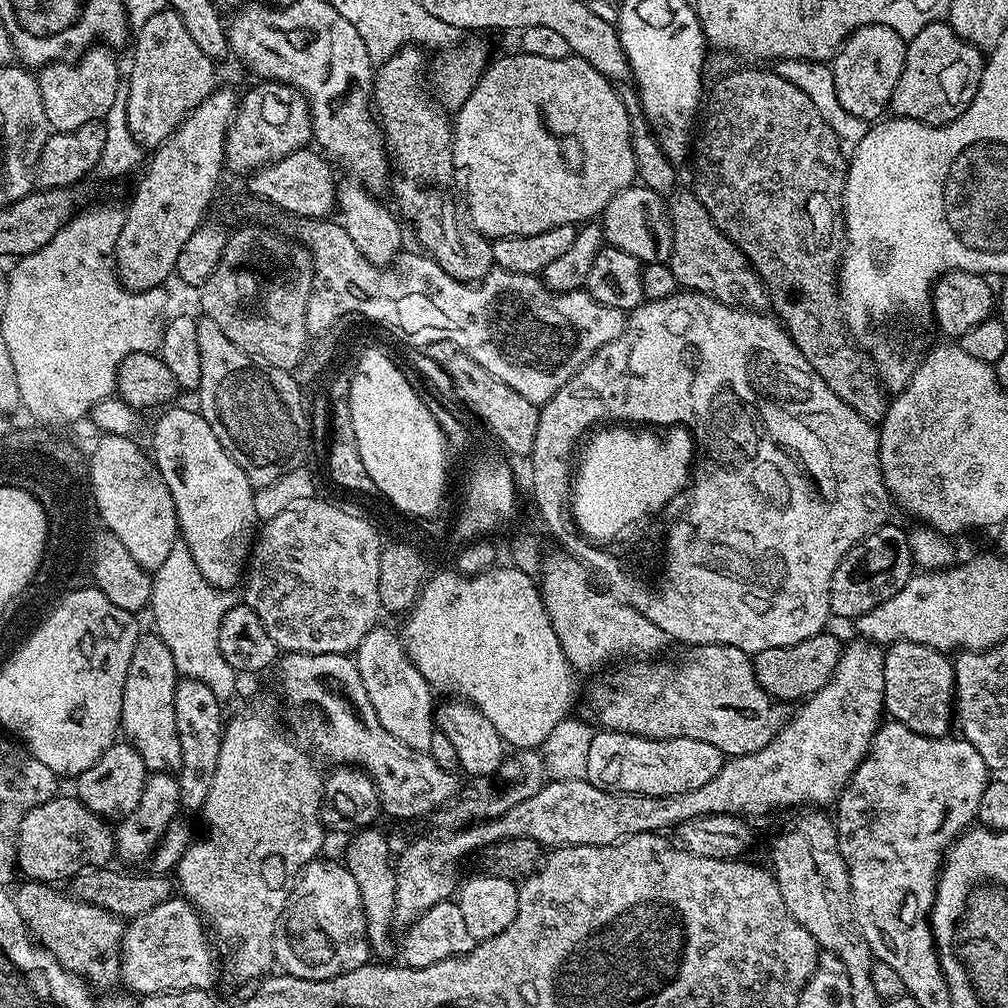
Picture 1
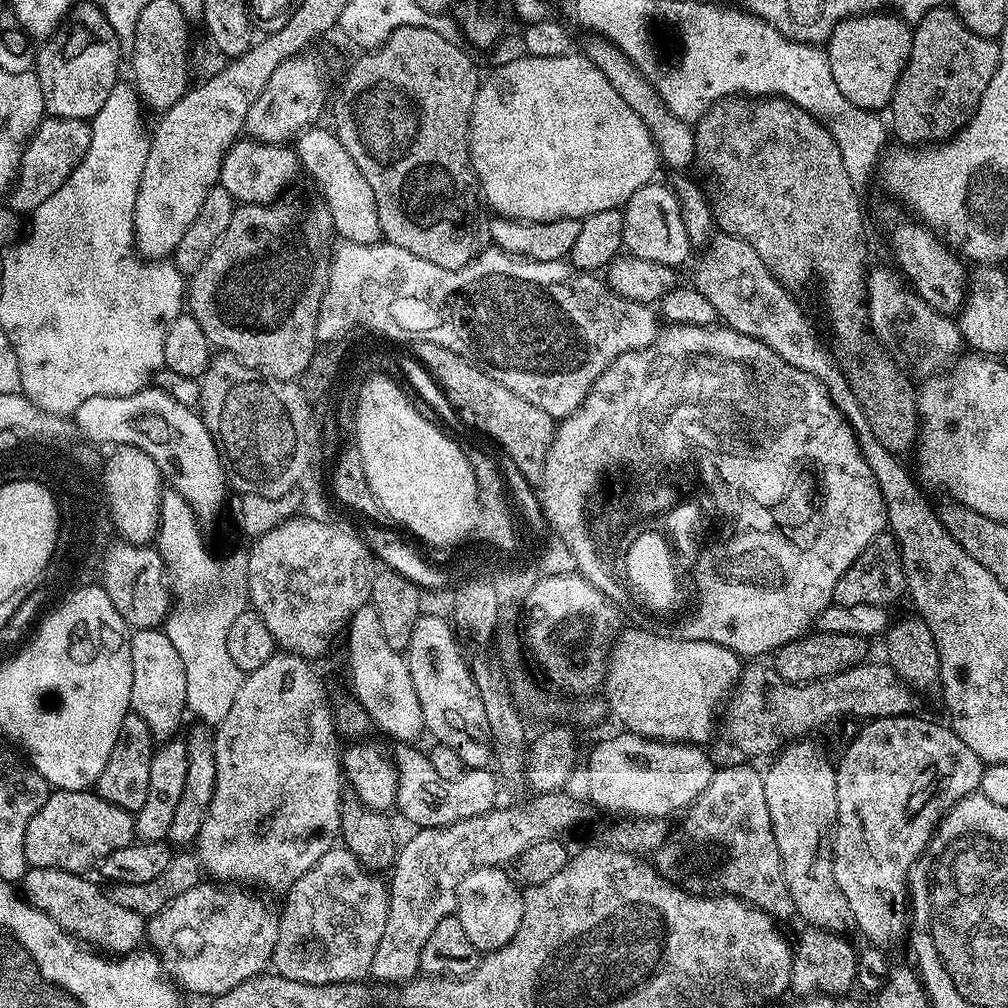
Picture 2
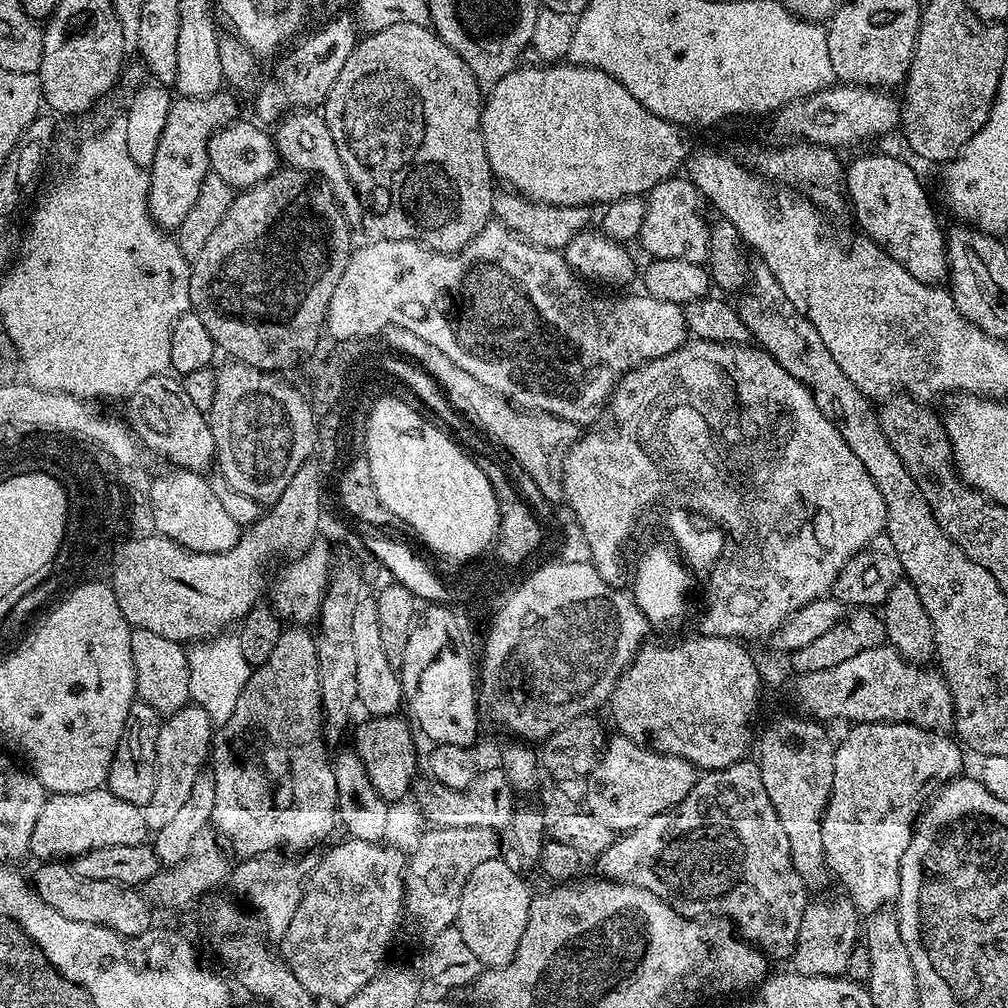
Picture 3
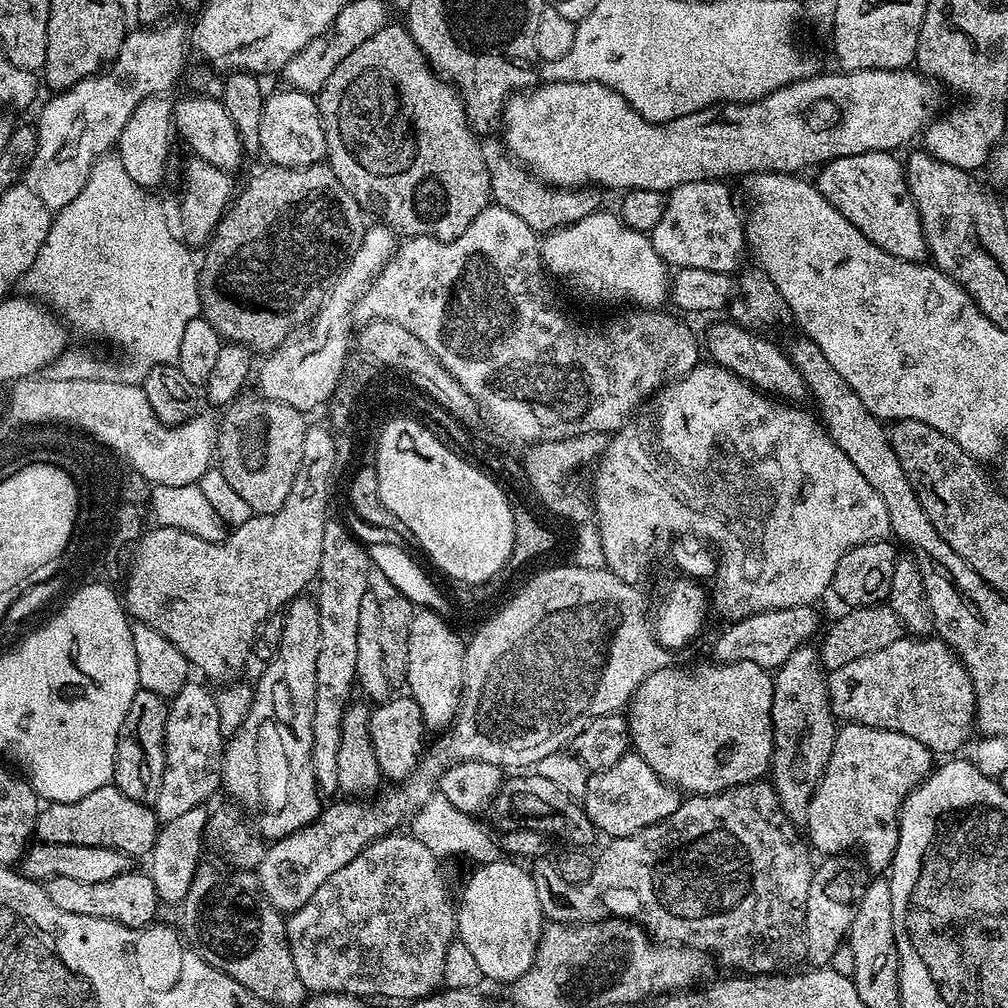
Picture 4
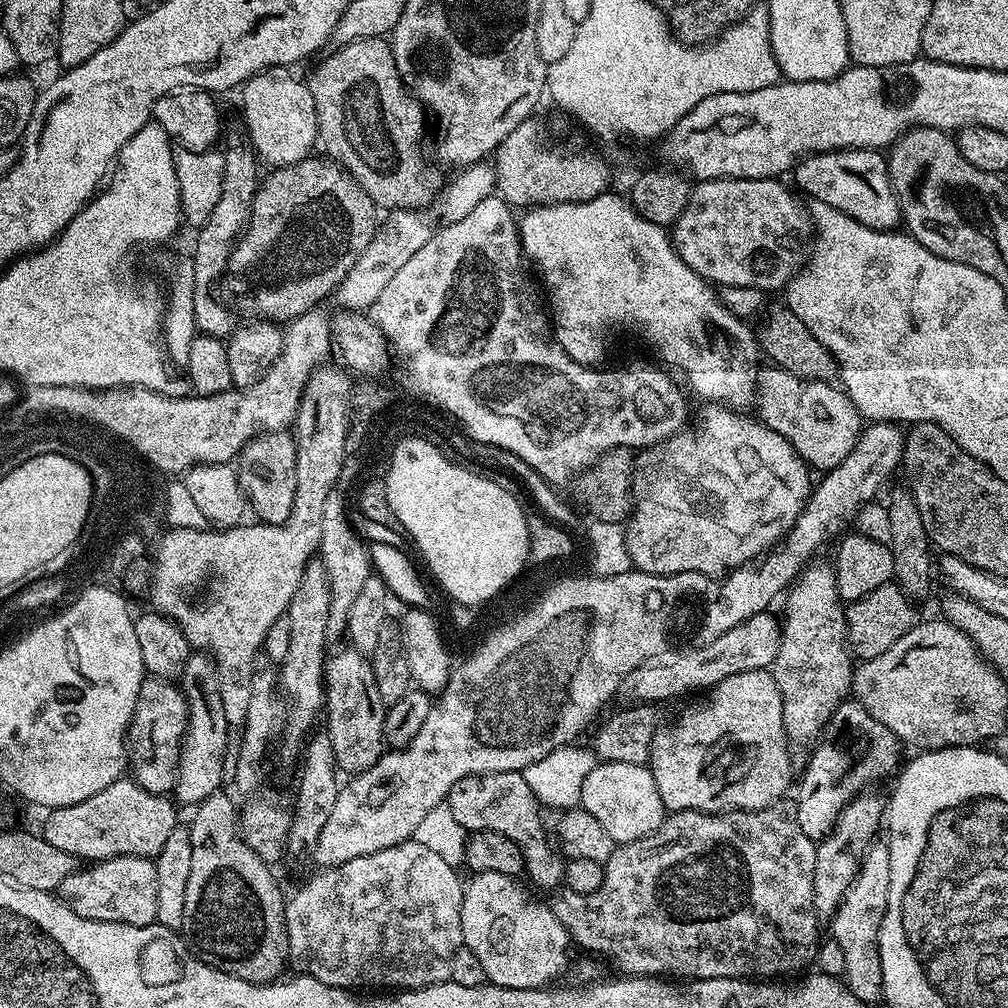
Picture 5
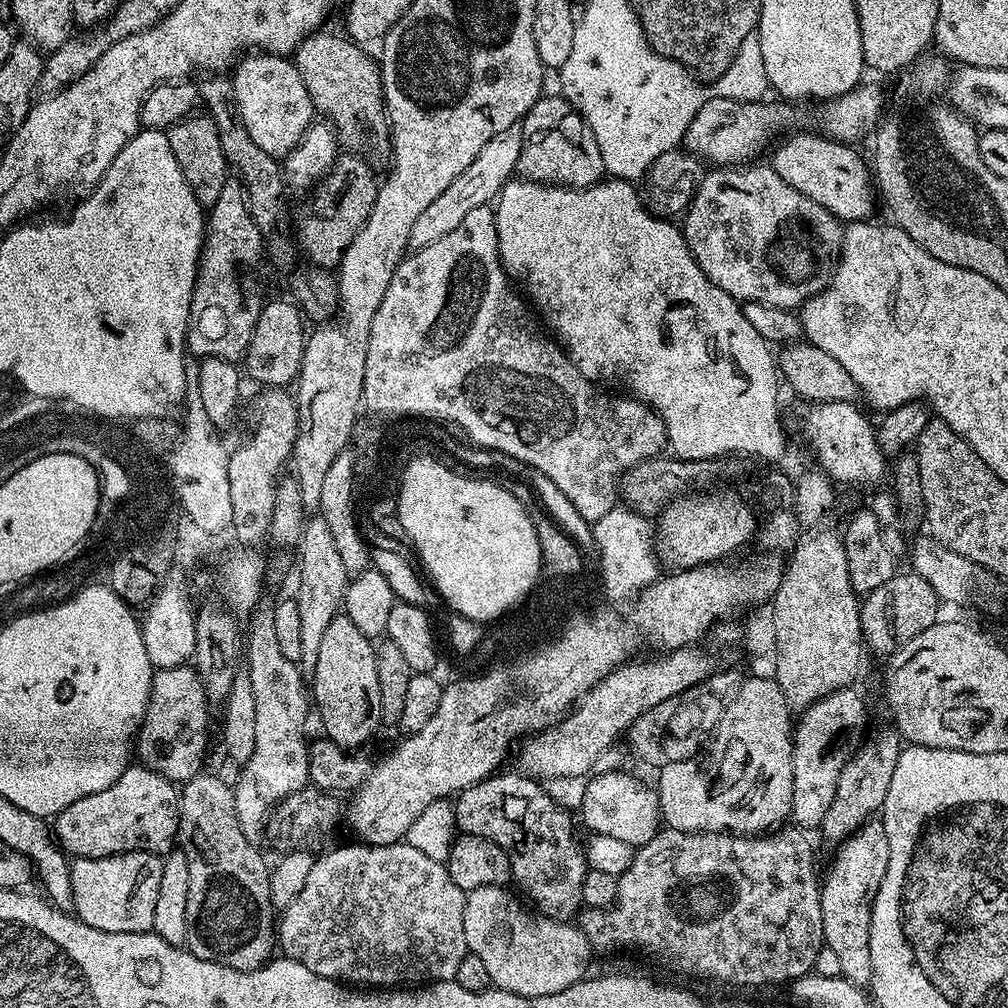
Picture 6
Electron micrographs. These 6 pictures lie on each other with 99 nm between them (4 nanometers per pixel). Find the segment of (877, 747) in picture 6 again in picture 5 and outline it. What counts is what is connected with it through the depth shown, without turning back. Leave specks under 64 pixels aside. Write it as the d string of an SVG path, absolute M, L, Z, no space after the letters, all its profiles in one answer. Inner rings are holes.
M865 790L838 814L836 824L831 832L816 845L816 861L814 862L814 910L817 917L831 918L835 916L838 906L844 901L846 890L856 876L857 867L870 843L868 835L881 831L882 821L886 816L886 800L876 790Z

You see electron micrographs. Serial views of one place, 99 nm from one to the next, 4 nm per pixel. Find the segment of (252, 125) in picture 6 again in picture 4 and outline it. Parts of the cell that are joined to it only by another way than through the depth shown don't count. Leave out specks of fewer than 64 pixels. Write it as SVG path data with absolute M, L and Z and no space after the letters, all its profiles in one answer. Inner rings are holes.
M287 86L281 89L281 92L269 91L264 97L260 152L268 155L272 164L287 164L289 168L304 168L308 164L321 163L328 155L328 142L317 97Z

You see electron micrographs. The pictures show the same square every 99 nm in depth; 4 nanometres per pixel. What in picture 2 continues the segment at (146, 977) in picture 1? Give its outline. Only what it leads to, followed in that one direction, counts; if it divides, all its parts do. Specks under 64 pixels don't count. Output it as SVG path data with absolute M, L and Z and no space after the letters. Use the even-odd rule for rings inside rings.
M201 882L199 884L195 884L193 888L186 890L186 894L178 894L178 898L171 900L159 914L151 917L146 924L146 940L149 945L152 943L152 945L150 945L151 951L159 957L161 969L163 969L163 971L167 973L167 975L171 977L171 979L175 981L181 989L184 987L186 991L193 992L196 996L208 996L207 998L215 998L222 994L226 994L230 990L234 990L234 986L238 986L250 978L261 975L261 973L269 967L272 954L275 952L277 944L280 943L280 922L275 911L272 913L262 901L255 900L252 896L247 896L247 894L244 893L247 891L232 890L236 892L227 892L224 888L227 887L217 886L212 882Z

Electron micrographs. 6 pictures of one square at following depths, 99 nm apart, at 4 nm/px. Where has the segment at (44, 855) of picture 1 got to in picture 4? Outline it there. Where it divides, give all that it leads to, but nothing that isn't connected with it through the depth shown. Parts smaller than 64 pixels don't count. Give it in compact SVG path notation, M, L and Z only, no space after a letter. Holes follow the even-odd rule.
M107 784L78 802L48 802L43 805L36 819L35 839L42 844L62 846L106 846L117 848L133 858L147 857L151 853L158 821L156 813L149 805L126 798L115 784Z

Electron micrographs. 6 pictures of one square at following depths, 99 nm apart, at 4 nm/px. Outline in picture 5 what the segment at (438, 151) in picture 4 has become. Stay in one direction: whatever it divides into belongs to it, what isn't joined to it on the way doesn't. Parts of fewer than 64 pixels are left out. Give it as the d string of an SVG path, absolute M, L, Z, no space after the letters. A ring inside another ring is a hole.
M384 38L351 40L349 44L340 44L337 49L306 76L308 89L314 98L319 143L322 148L324 144L328 151L325 153L341 164L381 209L427 209L439 197L442 182L440 184L439 174L420 153L420 135L424 132L426 109L400 79L391 43Z

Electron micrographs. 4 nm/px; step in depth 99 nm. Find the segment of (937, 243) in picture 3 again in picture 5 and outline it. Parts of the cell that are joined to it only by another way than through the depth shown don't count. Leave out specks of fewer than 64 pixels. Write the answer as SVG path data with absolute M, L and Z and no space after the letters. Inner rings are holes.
M841 148L838 152L814 152L797 163L794 169L795 176L797 184L795 187L801 193L802 191L809 192L812 200L826 202L842 210L842 214L862 222L862 226L892 230L901 223L900 204L896 201L896 195L888 177L888 161L879 151L871 148Z

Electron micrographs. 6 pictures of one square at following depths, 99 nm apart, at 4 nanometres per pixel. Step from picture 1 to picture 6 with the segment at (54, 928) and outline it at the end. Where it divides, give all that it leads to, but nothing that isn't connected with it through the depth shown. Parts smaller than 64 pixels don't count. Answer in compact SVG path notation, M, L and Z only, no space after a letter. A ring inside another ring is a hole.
M123 852L106 858L75 857L69 872L76 919L103 932L152 931L163 869L163 859L155 852Z

